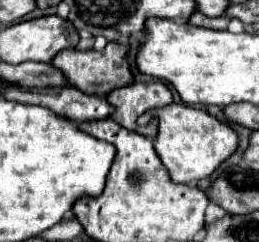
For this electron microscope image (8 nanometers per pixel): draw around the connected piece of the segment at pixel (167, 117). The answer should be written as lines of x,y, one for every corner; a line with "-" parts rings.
165,105
161,109
153,109
139,117
139,123
147,125
151,119
157,119
157,135
153,139
155,151
163,161
167,173
171,173
171,181
175,183
189,183
209,177
235,149
237,149
237,135
227,125
211,117
203,109
187,107
187,105

